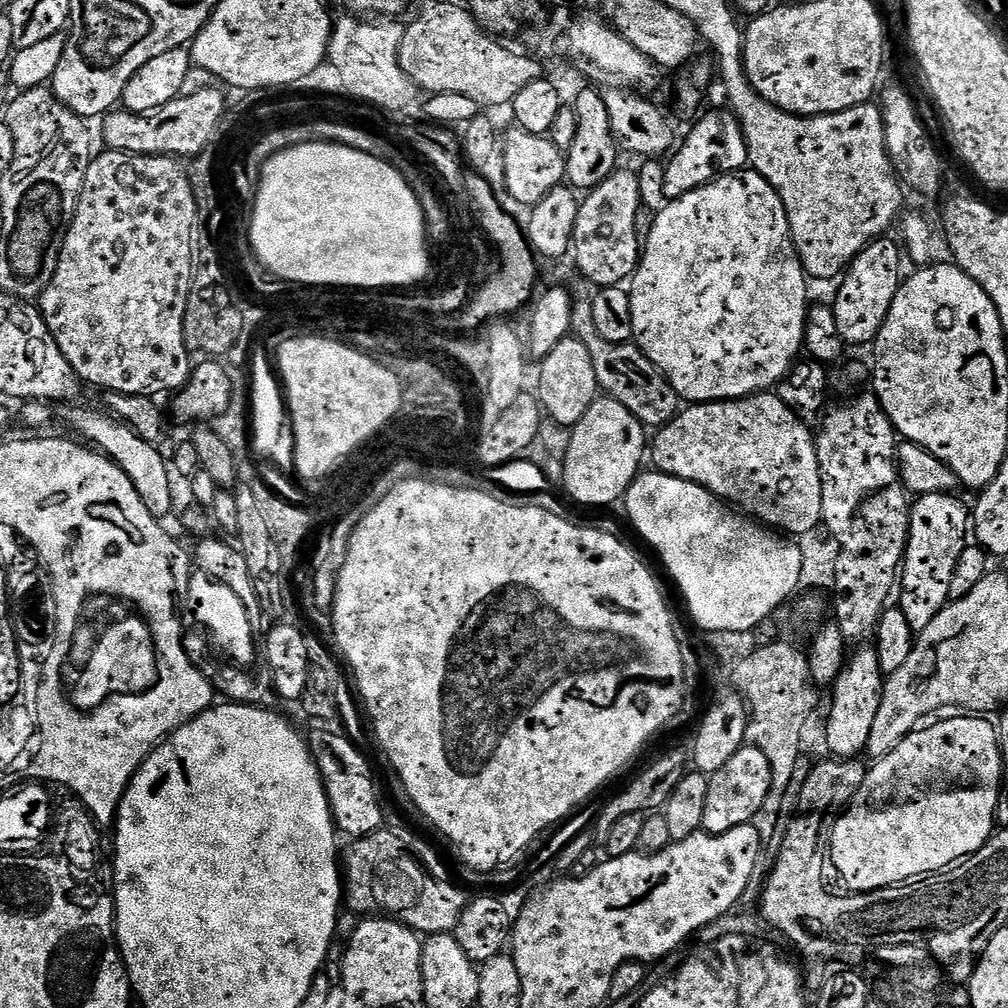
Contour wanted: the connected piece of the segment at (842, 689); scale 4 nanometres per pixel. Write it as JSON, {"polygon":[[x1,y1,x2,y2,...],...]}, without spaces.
{"polygon":[[857,647,842,668,835,683,831,685,832,709,826,717,826,730,823,739,833,757,841,760,854,760,863,757,868,751,870,730,877,717,879,703,882,702,884,681,886,679,878,666,878,654,875,647]]}

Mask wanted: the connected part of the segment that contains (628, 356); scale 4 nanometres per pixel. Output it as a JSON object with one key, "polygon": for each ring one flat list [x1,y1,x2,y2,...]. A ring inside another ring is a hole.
{"polygon":[[591,295,576,296,573,299,571,335,584,343,589,350,599,391,609,400,622,402,622,406,626,406,626,410,630,410,630,414,634,414,634,418,638,418,645,429,659,430,672,421,681,411,680,395,670,386,668,379,656,369,654,362,650,362,650,358,646,358,646,354,642,354,640,348,606,342,606,338,602,338,602,334,598,334,598,326,594,326,594,306,592,305]]}

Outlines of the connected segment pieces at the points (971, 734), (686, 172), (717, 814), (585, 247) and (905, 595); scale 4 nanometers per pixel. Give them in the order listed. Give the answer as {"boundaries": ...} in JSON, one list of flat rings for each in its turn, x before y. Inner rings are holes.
{"boundaries":[[[956,714,953,720,940,720,929,728,920,726,908,736,902,738,885,757,877,759,868,768,866,778,858,790,858,794,850,801,844,810,844,815,836,819,832,831,830,845,830,864,836,872,849,884,853,893,873,892,879,888,895,888,897,884,911,881,913,878,923,878,947,870,961,862,975,856,976,851,992,837,996,824,996,803,1000,797,1001,777,998,773,998,745,996,743,996,729,993,721,981,718,976,714]],[[723,110,724,112,708,112,692,129,688,132,688,137,684,140,684,145,677,147,671,153,670,159,664,164,665,170,665,198,669,200,677,200,682,198,682,194,693,192,694,189,700,188,703,184,709,184,718,176,731,174,741,171,748,164,748,147,746,146,746,138,744,137,744,126,740,122,740,117,731,110]],[[746,744,722,766,722,769,715,772,710,782,702,830,717,836,732,830,734,826,751,823,771,790,770,762,762,750]],[[614,171,585,196,572,231,571,251,574,256,576,252,576,264,597,289,623,285,631,281,642,251,641,237,636,237,636,219,642,215,637,173]],[[943,492,942,494,926,494,917,496,911,501,910,530,908,545,904,551,904,563,898,573,898,607,910,623,913,633,922,633,950,603,950,582,954,579,954,569,958,567,958,558,962,558,962,550,970,544,970,508,959,500,959,495]]]}

